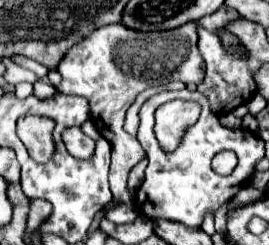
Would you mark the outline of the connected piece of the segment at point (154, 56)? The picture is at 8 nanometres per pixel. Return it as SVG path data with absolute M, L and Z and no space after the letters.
M121 23L105 25L91 31L83 41L71 47L71 51L67 51L67 55L57 67L63 77L57 91L85 97L91 105L91 121L95 123L99 133L113 145L109 183L113 201L117 205L133 203L133 197L129 195L127 187L127 177L129 171L147 157L137 137L131 137L123 129L125 111L135 101L135 97L147 87L173 79L199 85L205 79L205 63L197 49L197 27L199 23L187 23L171 31L139 33L123 27Z

